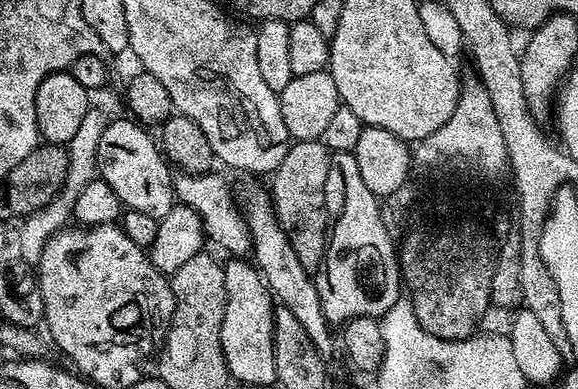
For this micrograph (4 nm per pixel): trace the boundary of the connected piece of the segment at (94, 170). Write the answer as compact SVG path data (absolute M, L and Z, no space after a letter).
M97 109L87 111L84 121L80 121L76 134L72 136L72 141L66 147L68 173L64 177L62 189L56 193L56 197L52 197L52 201L48 201L48 205L44 205L44 209L36 209L36 213L25 216L24 222L21 224L23 227L18 231L18 255L24 262L30 263L30 265L37 264L38 258L44 253L46 242L71 222L76 197L80 197L80 189L84 189L84 185L91 183L98 175L100 137L104 137L107 122L107 116L102 116Z

